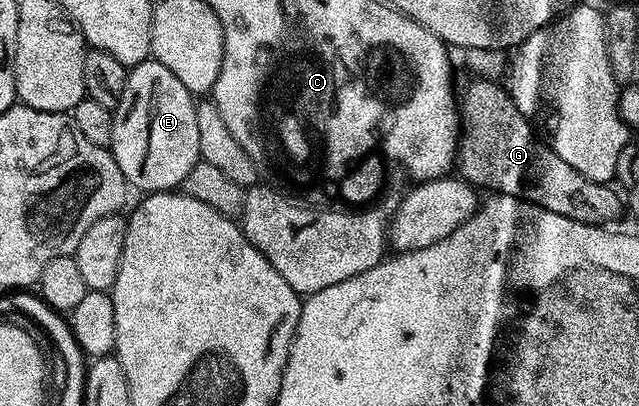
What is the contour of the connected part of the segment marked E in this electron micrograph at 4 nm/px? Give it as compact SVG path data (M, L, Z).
M149 57L129 70L126 89L122 89L120 104L115 107L112 117L114 133L110 148L118 169L122 169L125 183L135 190L137 187L140 193L171 191L183 184L190 169L201 162L196 104L197 100L186 89L186 85L182 85L182 81L178 81L178 77L174 77L174 73L170 73L170 69L166 69L166 65L162 65L157 59Z

